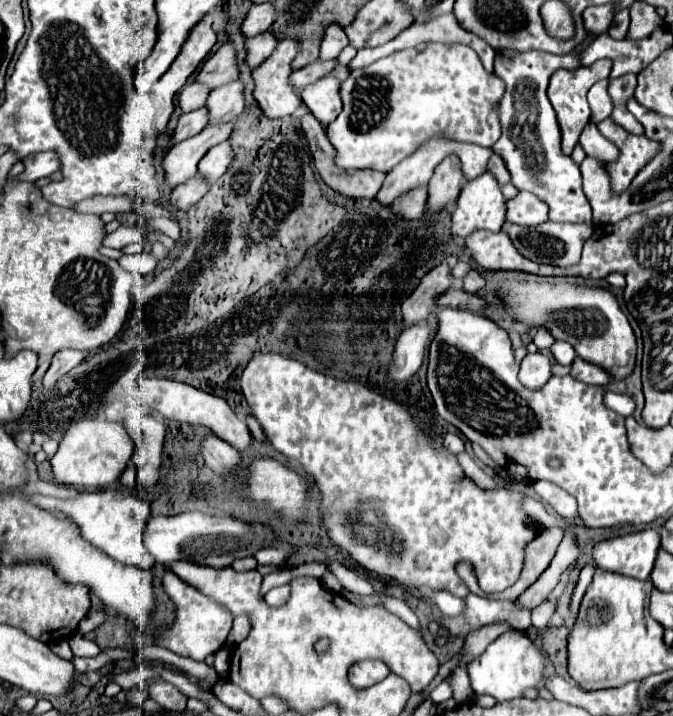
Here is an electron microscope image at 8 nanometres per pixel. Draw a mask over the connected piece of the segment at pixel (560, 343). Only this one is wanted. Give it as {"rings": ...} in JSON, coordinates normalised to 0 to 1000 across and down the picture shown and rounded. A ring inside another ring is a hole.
{"rings":[[[828,475],[822,483],[819,483],[819,492],[825,497],[825,503],[831,508],[848,508],[854,503],[854,489],[848,480],[842,480],[840,475]]]}

